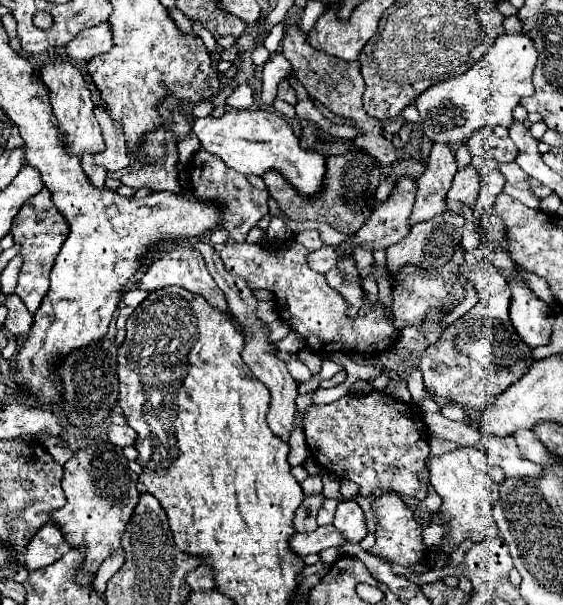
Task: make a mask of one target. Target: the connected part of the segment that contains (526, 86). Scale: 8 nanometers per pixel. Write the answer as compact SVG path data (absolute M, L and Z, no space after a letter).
M526 33L500 35L490 51L466 73L450 77L416 97L416 109L422 117L420 131L434 143L458 145L482 127L512 125L512 109L522 97L532 95L532 71L536 65L536 47Z

